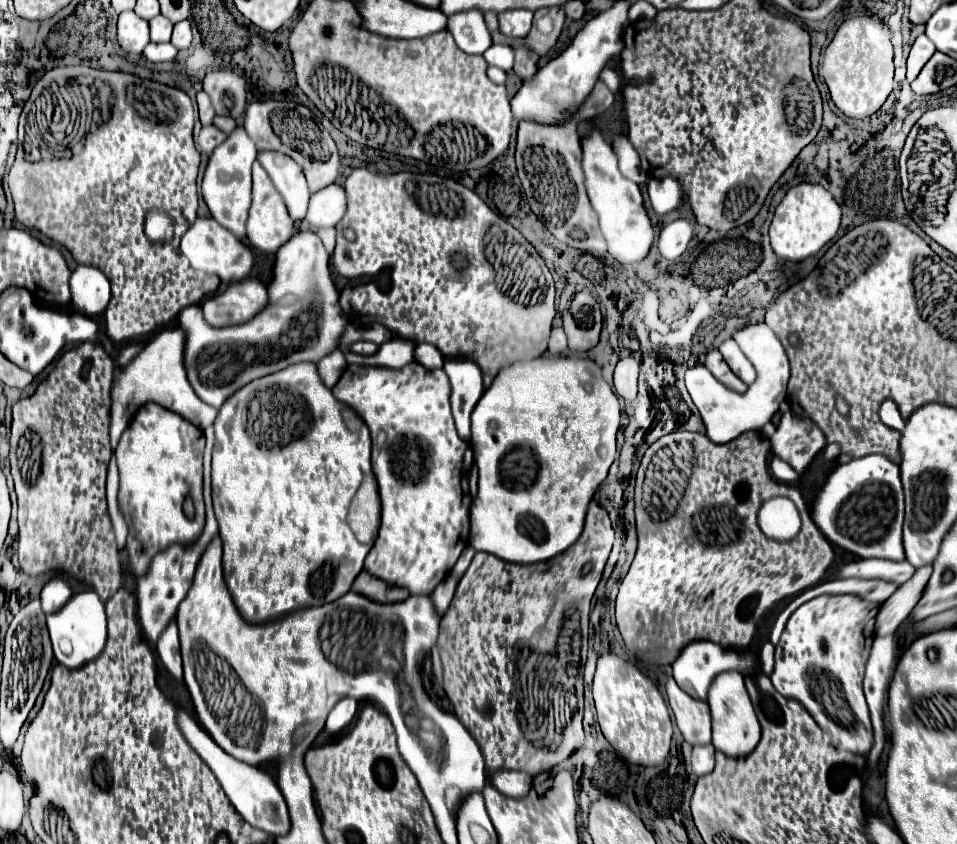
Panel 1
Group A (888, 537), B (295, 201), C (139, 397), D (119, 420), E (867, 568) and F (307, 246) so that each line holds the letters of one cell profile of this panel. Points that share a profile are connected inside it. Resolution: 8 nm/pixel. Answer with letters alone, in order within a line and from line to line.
A
B
C D
E
F

